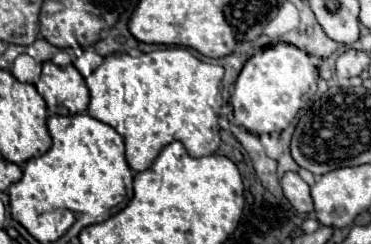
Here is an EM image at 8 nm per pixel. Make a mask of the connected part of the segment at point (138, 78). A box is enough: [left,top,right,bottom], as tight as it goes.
[87,47,223,171]

